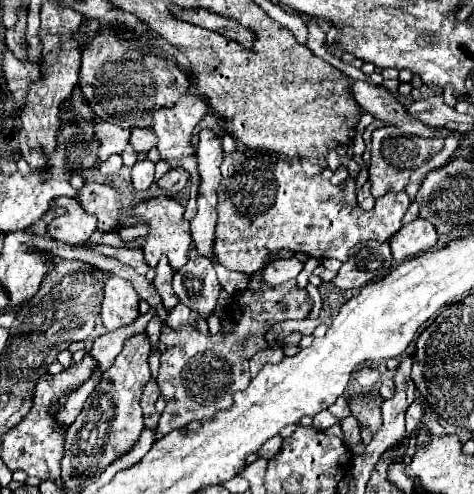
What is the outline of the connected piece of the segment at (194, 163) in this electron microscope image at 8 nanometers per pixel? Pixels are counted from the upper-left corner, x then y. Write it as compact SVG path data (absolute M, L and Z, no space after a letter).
M184 94L182 102L178 102L174 108L162 108L162 110L156 110L154 112L154 126L152 130L156 132L158 136L158 152L160 152L160 158L164 158L172 168L184 168L188 174L190 174L190 200L186 204L186 218L192 220L196 216L196 198L198 198L198 186L200 186L200 174L198 174L198 160L196 160L196 152L192 148L192 130L198 126L198 122L210 114L208 106L194 94Z

